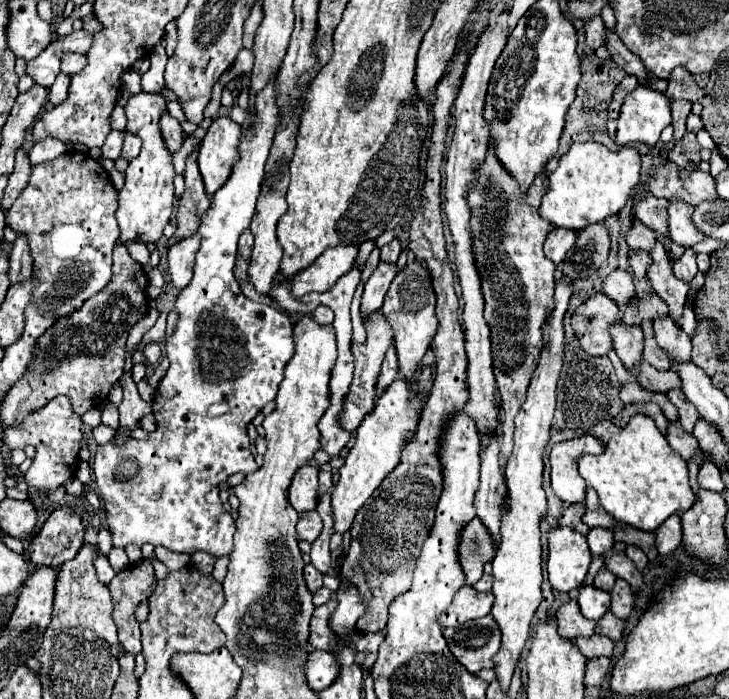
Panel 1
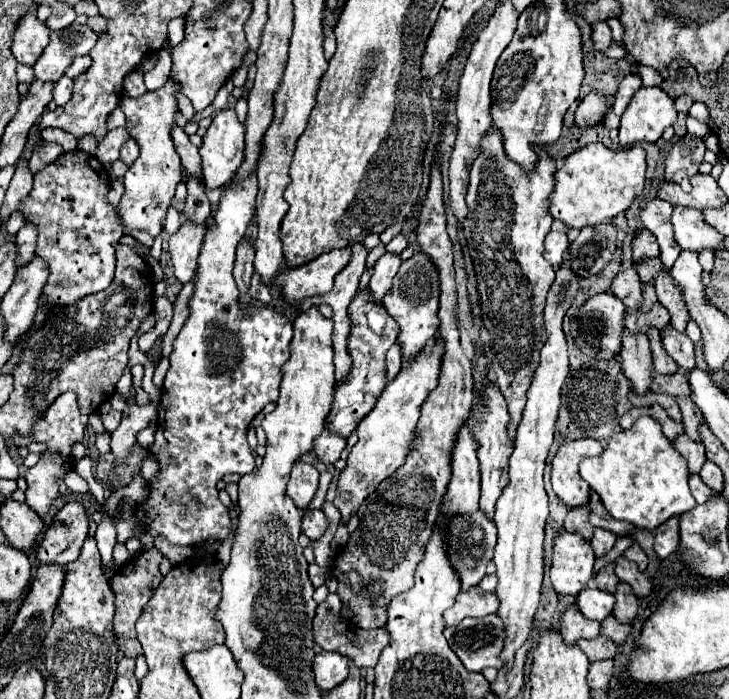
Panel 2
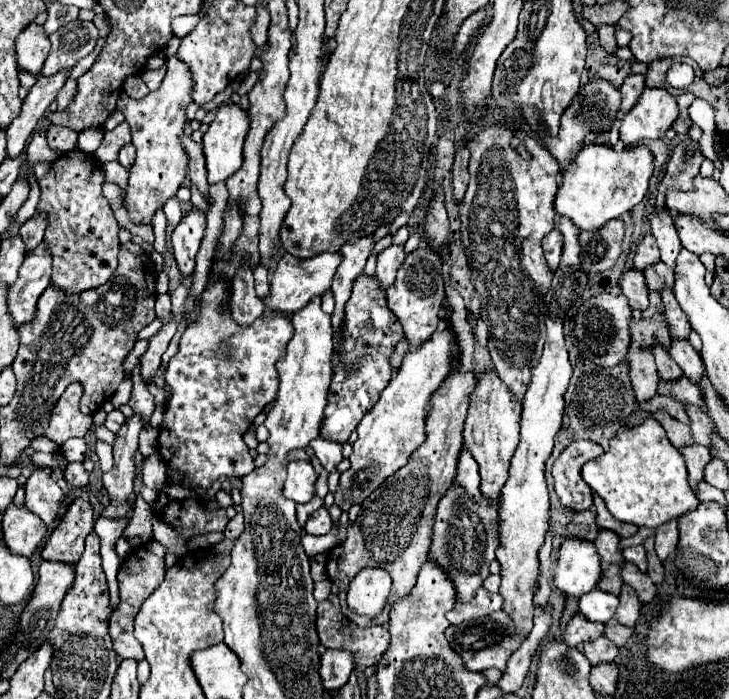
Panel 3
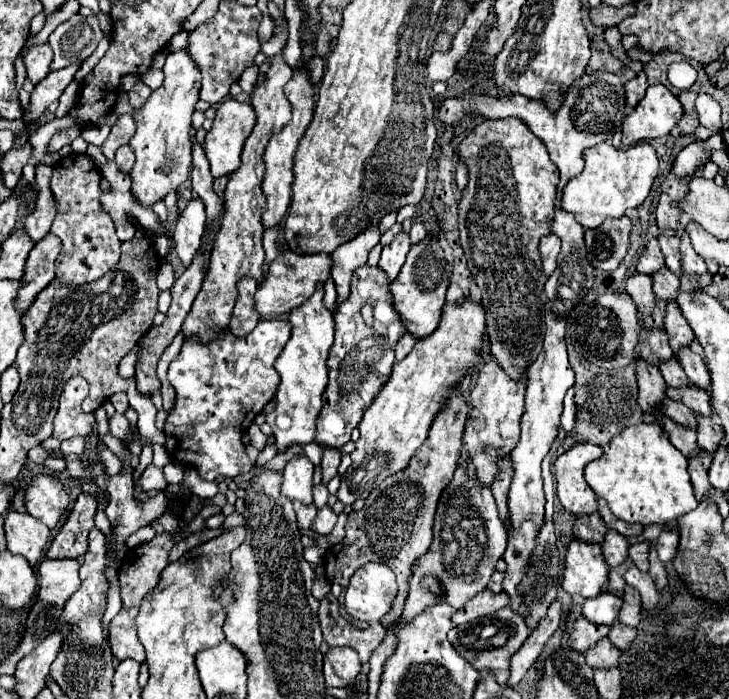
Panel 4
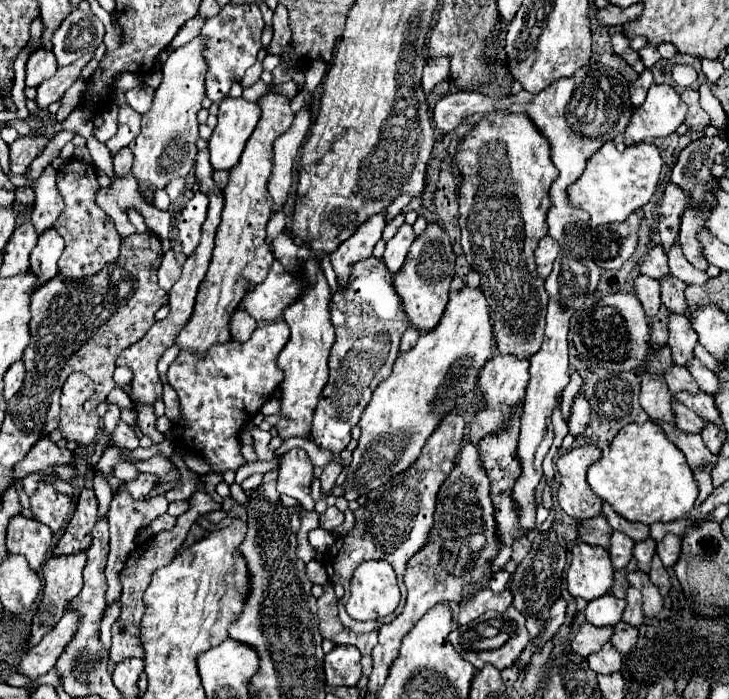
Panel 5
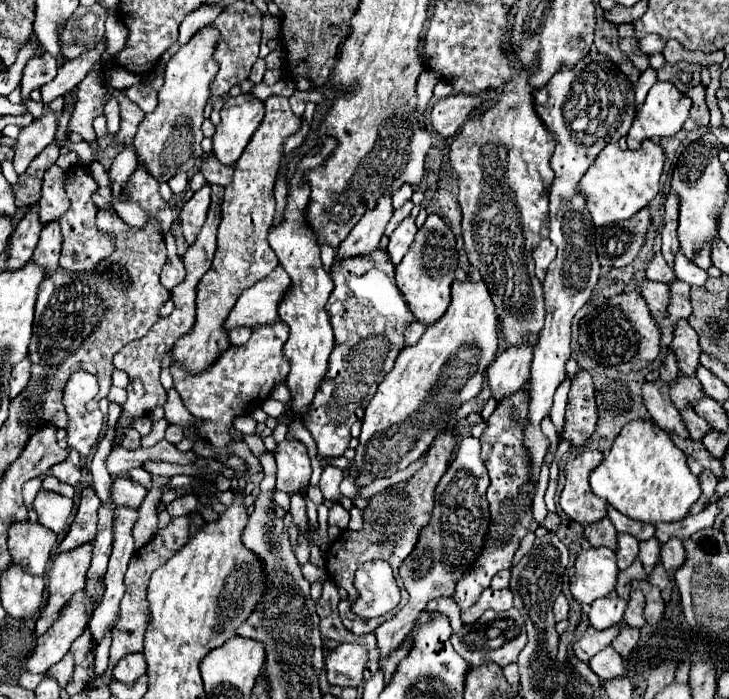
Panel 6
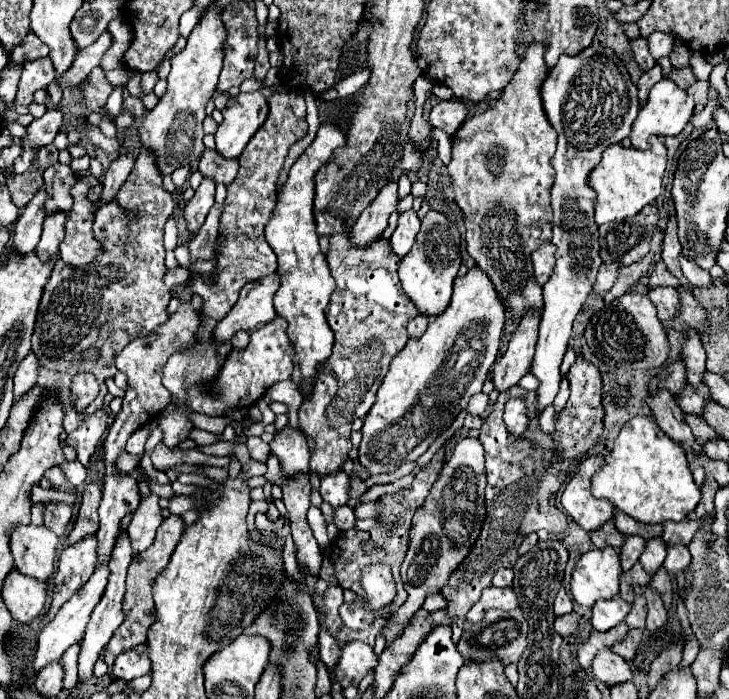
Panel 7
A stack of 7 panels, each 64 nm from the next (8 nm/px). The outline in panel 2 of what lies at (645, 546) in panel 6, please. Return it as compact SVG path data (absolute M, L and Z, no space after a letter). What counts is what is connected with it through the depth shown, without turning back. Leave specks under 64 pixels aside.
M632 544L632 546L624 552L624 556L626 556L628 560L636 562L638 568L642 568L642 572L646 570L646 554L644 554L644 550L642 550L638 544Z

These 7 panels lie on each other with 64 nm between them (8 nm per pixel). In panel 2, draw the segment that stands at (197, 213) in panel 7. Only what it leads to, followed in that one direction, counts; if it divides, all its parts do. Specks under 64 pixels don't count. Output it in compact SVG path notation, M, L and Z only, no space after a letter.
M186 220L172 236L170 236L170 258L174 266L176 278L186 284L198 266L198 254L200 246L204 242L206 234L206 224L194 224Z

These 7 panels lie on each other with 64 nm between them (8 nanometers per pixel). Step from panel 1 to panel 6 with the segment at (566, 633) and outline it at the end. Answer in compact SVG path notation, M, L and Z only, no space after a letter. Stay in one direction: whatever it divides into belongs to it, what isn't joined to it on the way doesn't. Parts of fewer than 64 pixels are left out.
M612 626L606 630L596 630L596 628L588 628L586 634L574 644L574 654L582 660L582 662L590 662L590 658L594 654L598 654L602 648L610 646L610 642L620 634L620 626Z

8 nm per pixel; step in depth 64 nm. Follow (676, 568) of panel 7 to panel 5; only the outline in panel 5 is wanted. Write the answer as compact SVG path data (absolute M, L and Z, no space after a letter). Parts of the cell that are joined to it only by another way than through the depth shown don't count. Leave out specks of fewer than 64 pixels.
M666 534L666 538L662 542L658 542L656 552L658 552L658 556L660 556L660 560L664 562L666 568L670 568L678 562L678 558L680 558L680 540L682 538L676 536L676 534Z

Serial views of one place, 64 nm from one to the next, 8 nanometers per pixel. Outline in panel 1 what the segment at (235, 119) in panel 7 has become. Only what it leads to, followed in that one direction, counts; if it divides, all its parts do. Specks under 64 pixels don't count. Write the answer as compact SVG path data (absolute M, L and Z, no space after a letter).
M218 116L202 138L198 150L198 166L204 178L208 196L226 184L232 174L232 166L238 162L242 126L230 116Z

